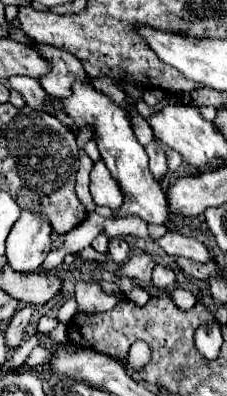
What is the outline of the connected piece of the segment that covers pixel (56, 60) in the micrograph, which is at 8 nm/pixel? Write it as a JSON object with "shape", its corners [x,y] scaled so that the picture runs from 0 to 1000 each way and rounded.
{"shape":[[[145,106],[137,116],[225,162],[225,177],[207,182],[207,192],[172,197],[181,217],[198,217],[198,232],[216,242],[295,247],[295,242],[313,242],[313,212],[330,202],[392,197],[366,177],[357,157],[330,141],[313,141],[295,126],[242,121],[216,111],[172,111],[172,106]]]}

